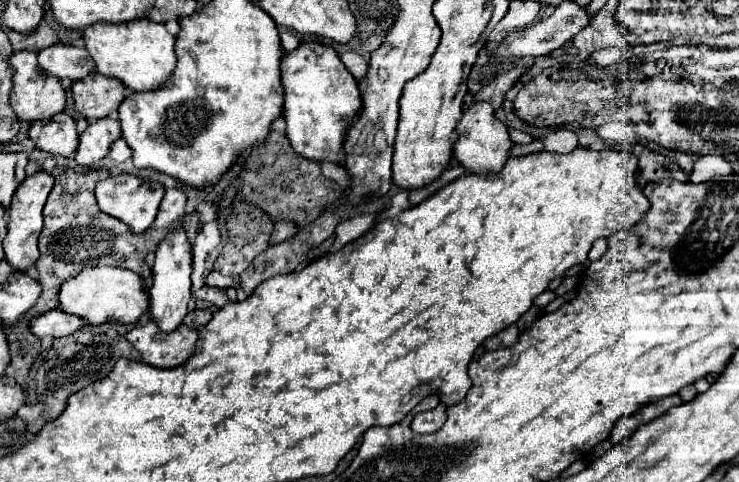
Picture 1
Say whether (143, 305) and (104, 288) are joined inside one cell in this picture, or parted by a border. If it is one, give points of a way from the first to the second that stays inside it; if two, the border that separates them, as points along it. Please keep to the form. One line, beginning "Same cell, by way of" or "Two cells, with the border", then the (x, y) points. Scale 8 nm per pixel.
Same cell, by way of (113, 288)

